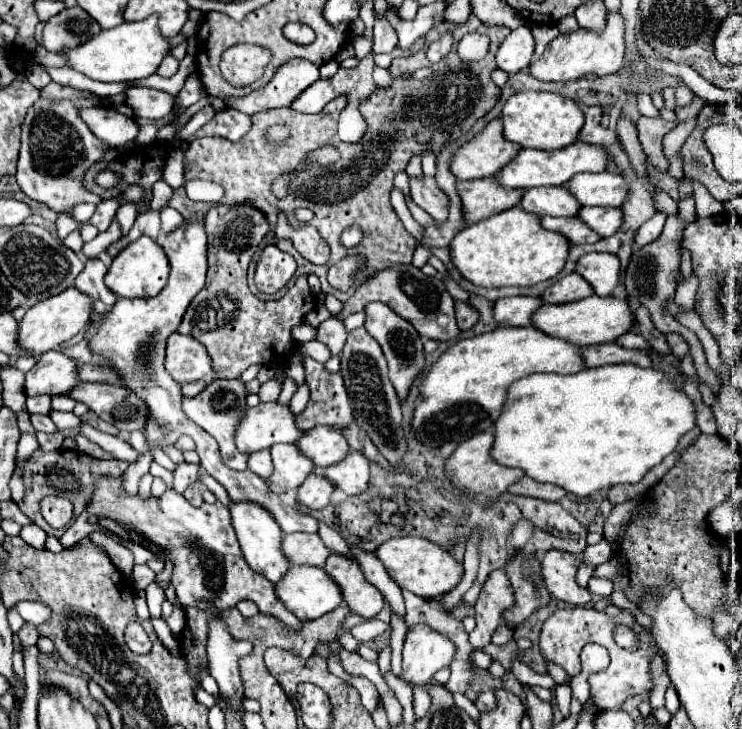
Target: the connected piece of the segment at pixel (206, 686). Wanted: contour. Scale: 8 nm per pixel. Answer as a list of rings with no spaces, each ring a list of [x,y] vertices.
[[[201,668],[201,687],[208,693],[214,695],[216,698],[219,696],[219,688],[215,679],[210,675],[208,669]]]

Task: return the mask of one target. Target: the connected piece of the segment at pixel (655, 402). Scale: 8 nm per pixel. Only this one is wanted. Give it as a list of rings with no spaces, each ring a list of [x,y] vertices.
[[[604,365],[574,375],[534,373],[514,381],[498,421],[494,421],[494,445],[490,457],[504,467],[522,469],[538,483],[552,483],[578,497],[588,497],[618,483],[640,481],[654,465],[670,455],[678,439],[696,423],[694,405],[686,393],[676,391],[672,381],[656,369],[636,365]]]

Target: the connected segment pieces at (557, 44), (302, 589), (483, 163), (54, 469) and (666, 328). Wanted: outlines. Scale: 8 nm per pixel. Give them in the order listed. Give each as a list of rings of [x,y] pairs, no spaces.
[[[608,13],[608,23],[600,35],[580,29],[578,33],[568,33],[556,37],[544,51],[542,59],[534,59],[528,67],[530,75],[538,81],[574,81],[586,75],[612,75],[624,63],[624,17],[620,13]]]
[[[292,565],[282,581],[274,585],[274,593],[300,621],[318,619],[342,603],[338,585],[320,567]]]
[[[492,119],[480,133],[456,149],[450,161],[450,171],[460,181],[492,177],[508,165],[518,151],[518,145],[502,137],[502,121]]]
[[[36,449],[30,455],[30,459],[26,459],[22,465],[22,479],[26,483],[26,495],[22,501],[18,501],[18,507],[34,525],[48,531],[48,527],[44,527],[44,517],[38,507],[38,501],[42,497],[62,495],[62,497],[70,499],[70,503],[74,505],[74,517],[76,517],[78,511],[82,511],[82,505],[86,505],[86,497],[90,497],[90,485],[94,483],[94,477],[98,477],[102,473],[110,473],[116,477],[116,475],[122,475],[126,471],[126,467],[128,467],[126,461],[118,461],[118,459],[102,461],[102,459],[94,459],[94,457],[80,453],[80,451],[58,449],[58,451],[46,453],[42,449]]]
[[[670,215],[668,221],[666,221],[666,225],[664,225],[662,235],[660,235],[656,241],[644,245],[642,249],[638,249],[638,251],[632,255],[630,265],[628,265],[628,269],[626,269],[624,285],[626,285],[626,291],[628,291],[628,295],[630,295],[630,301],[636,299],[640,305],[648,307],[648,311],[650,311],[650,315],[652,315],[652,322],[660,333],[664,333],[664,335],[666,335],[666,333],[678,333],[678,335],[682,335],[682,337],[686,339],[686,343],[690,345],[690,353],[684,355],[682,361],[680,361],[680,371],[682,371],[684,375],[688,375],[696,385],[698,385],[698,377],[700,377],[702,381],[706,381],[706,383],[712,387],[712,393],[714,393],[714,395],[720,395],[720,381],[718,381],[716,373],[708,367],[706,357],[704,357],[704,351],[702,351],[702,343],[698,341],[696,333],[690,331],[688,327],[684,327],[682,323],[678,323],[674,317],[670,317],[670,313],[662,313],[662,311],[658,309],[658,305],[662,305],[662,297],[666,297],[666,293],[674,293],[674,289],[676,289],[674,285],[670,285],[670,277],[674,277],[674,269],[678,269],[678,265],[680,265],[680,253],[678,253],[676,243],[678,243],[678,239],[682,237],[682,227],[684,227],[682,219],[680,219],[678,215]]]

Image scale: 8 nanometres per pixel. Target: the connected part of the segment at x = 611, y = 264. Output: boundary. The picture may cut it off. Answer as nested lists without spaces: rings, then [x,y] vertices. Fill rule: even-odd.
[[[586,253],[578,259],[574,269],[586,283],[594,287],[596,295],[610,295],[612,289],[618,285],[618,257],[608,253]]]

